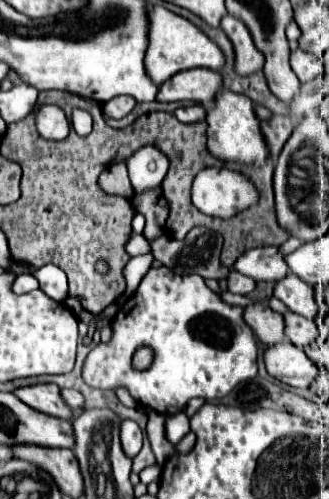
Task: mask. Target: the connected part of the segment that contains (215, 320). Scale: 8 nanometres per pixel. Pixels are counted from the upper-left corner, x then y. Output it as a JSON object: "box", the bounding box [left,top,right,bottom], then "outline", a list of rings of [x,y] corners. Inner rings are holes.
{"box":[82,267,257,415],"outline":[[[153,267],[143,277],[137,291],[121,305],[121,309],[111,319],[111,339],[109,343],[99,343],[89,351],[83,363],[82,377],[93,388],[117,391],[125,387],[131,397],[147,409],[161,415],[175,415],[185,409],[187,401],[201,397],[205,401],[221,399],[231,393],[231,389],[257,375],[257,345],[253,331],[243,321],[243,309],[227,305],[217,293],[213,293],[199,275],[177,275],[169,267]],[[139,347],[153,349],[153,363],[149,369],[133,369],[133,353]]]}

